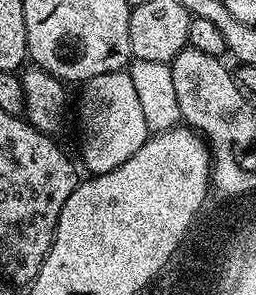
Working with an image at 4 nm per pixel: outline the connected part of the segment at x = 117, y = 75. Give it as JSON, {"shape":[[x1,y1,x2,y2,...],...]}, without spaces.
{"shape":[[127,70,97,74,92,80,86,81,82,88,83,93,79,96,79,128,83,131,83,164,91,174,117,170,117,166,121,166,125,158,133,158,133,154,141,150,149,135,145,114,141,110,141,102,133,86,133,78]]}

